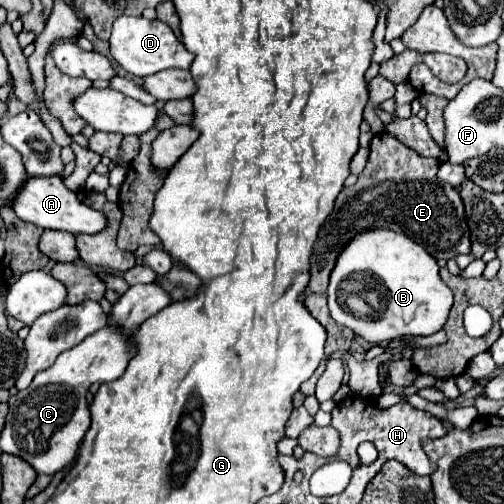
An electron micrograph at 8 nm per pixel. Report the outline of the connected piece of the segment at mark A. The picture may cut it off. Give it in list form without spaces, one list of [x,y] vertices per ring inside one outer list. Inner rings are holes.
[[[30,178],[22,186],[12,208],[16,216],[22,218],[24,222],[32,222],[34,226],[40,226],[46,230],[64,230],[74,236],[76,234],[98,234],[106,226],[106,216],[100,210],[94,210],[86,206],[84,202],[80,202],[76,192],[64,186],[62,178]]]

